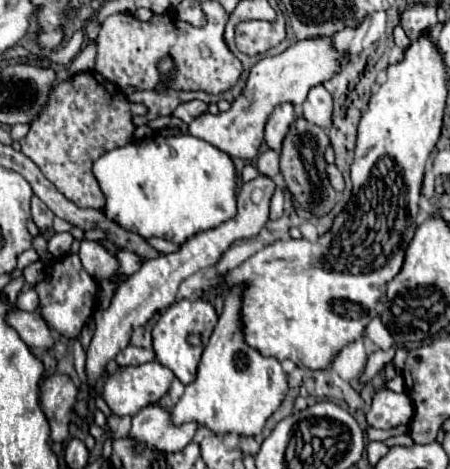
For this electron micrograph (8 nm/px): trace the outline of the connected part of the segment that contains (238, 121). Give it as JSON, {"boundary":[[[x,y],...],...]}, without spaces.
{"boundary":[[[318,35],[310,37],[304,41],[298,41],[290,45],[286,51],[274,57],[264,57],[260,59],[248,77],[244,93],[232,103],[230,111],[226,113],[204,113],[196,117],[188,125],[188,133],[204,139],[206,143],[214,145],[216,149],[228,153],[230,157],[240,157],[240,159],[252,159],[262,145],[264,139],[264,123],[272,109],[278,103],[294,103],[300,107],[312,87],[318,83],[330,81],[342,67],[342,61],[346,59],[346,51],[336,49],[334,39],[328,35]]]}

